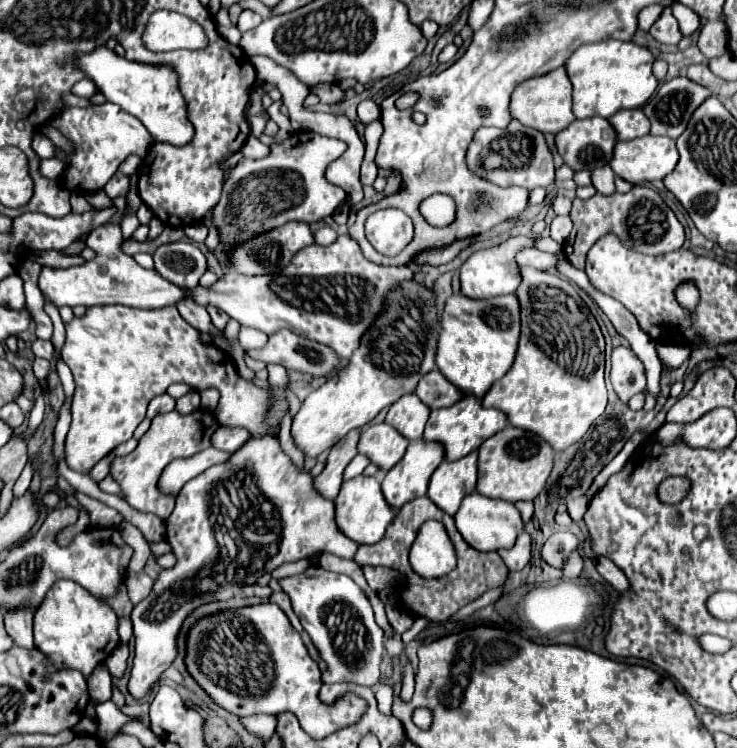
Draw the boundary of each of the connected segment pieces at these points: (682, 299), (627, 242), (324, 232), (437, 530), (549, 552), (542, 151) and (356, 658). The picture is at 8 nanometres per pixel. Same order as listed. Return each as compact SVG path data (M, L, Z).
M691 282L680 284L675 290L675 295L679 304L689 311L693 311L699 302L699 290Z
M633 186L627 194L595 194L589 200L575 198L571 208L573 234L565 242L567 260L578 269L585 268L587 250L607 232L613 232L625 248L639 254L667 254L679 250L685 242L685 230L675 218L673 210L661 200L661 196L649 186Z
M323 226L323 228L315 234L315 242L317 242L319 246L329 246L329 244L335 242L335 238L337 238L337 232L335 232L333 228L329 228L329 226Z
M429 520L423 528L419 528L415 544L409 552L411 568L425 576L425 560L429 560L429 556L455 556L455 546L451 544L447 530L437 520Z
M555 532L543 546L543 560L555 568L561 568L565 558L569 556L571 550L577 548L577 544L579 540L571 532Z
M511 120L507 128L479 128L467 152L467 164L475 174L499 186L523 186L533 190L537 186L549 188L555 180L553 154L545 136L539 130L523 126L519 120Z
M309 566L301 574L279 578L279 586L289 594L295 614L309 632L323 660L329 664L329 672L321 674L323 682L357 682L363 686L379 682L385 640L383 630L373 618L369 598L349 576L325 572L321 566Z

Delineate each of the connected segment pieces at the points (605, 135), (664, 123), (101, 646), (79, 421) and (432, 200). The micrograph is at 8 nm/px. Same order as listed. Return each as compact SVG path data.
M603 118L575 120L555 136L555 144L565 164L575 172L593 170L611 162L617 132Z
M683 76L665 82L643 106L643 112L651 120L651 134L679 138L687 128L691 114L709 96L709 88Z
M71 580L55 582L33 616L35 646L55 668L75 668L83 672L85 678L89 678L91 672L117 648L117 626L119 620L115 612Z
M107 306L105 310L87 310L85 316L81 318L74 316L71 322L65 324L65 344L61 348L61 358L71 368L75 382L71 402L71 428L65 438L67 466L75 472L93 468L101 458L115 450L115 446L127 442L133 436L139 422L145 418L149 400L157 394L163 394L167 386L171 386L173 382L185 382L193 386L193 390L205 388L219 390L221 396L213 412L219 424L241 426L255 436L261 436L263 430L267 430L263 426L263 414L267 412L267 392L241 378L231 356L217 348L215 344L203 342L199 332L179 316L175 306L159 310L139 310L123 306Z
M445 194L427 196L419 206L419 212L431 226L447 226L455 220L455 202Z

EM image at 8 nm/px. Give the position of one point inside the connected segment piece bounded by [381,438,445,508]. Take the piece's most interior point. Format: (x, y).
(408, 479)

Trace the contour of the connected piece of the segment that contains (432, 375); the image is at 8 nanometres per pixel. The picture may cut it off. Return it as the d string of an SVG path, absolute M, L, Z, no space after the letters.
M431 370L427 376L423 376L423 380L419 380L419 384L415 388L415 394L431 410L451 406L463 396L463 392L459 388L455 388L439 370Z

